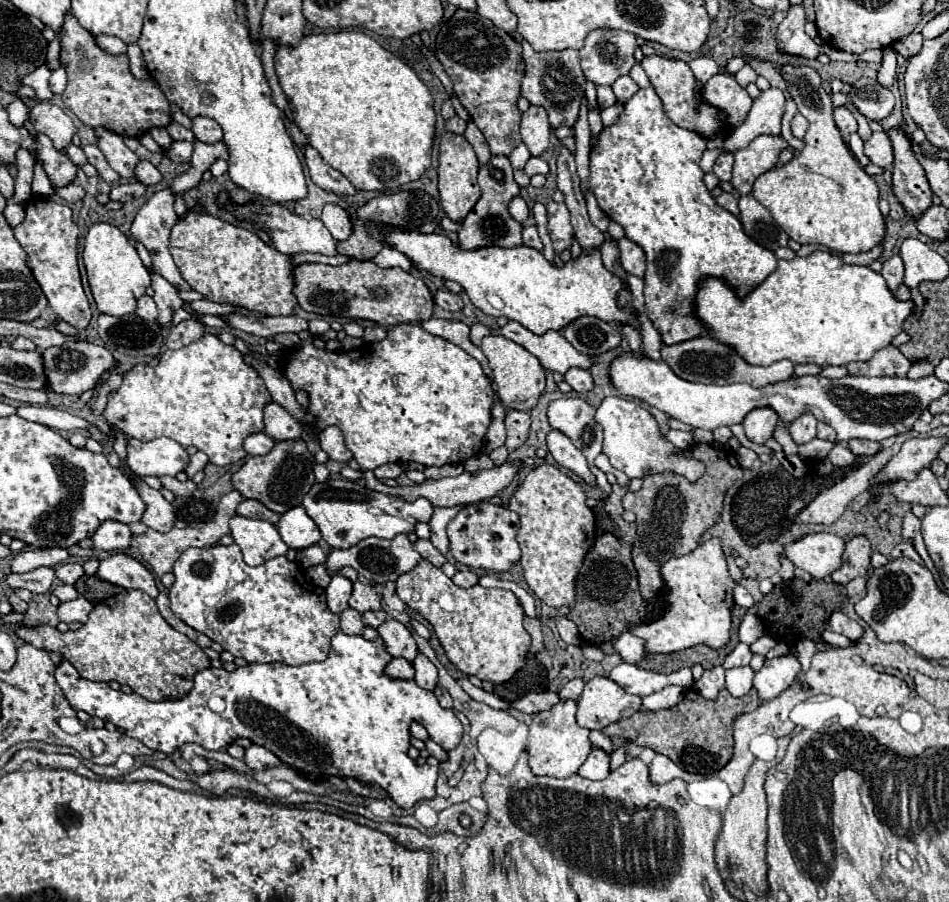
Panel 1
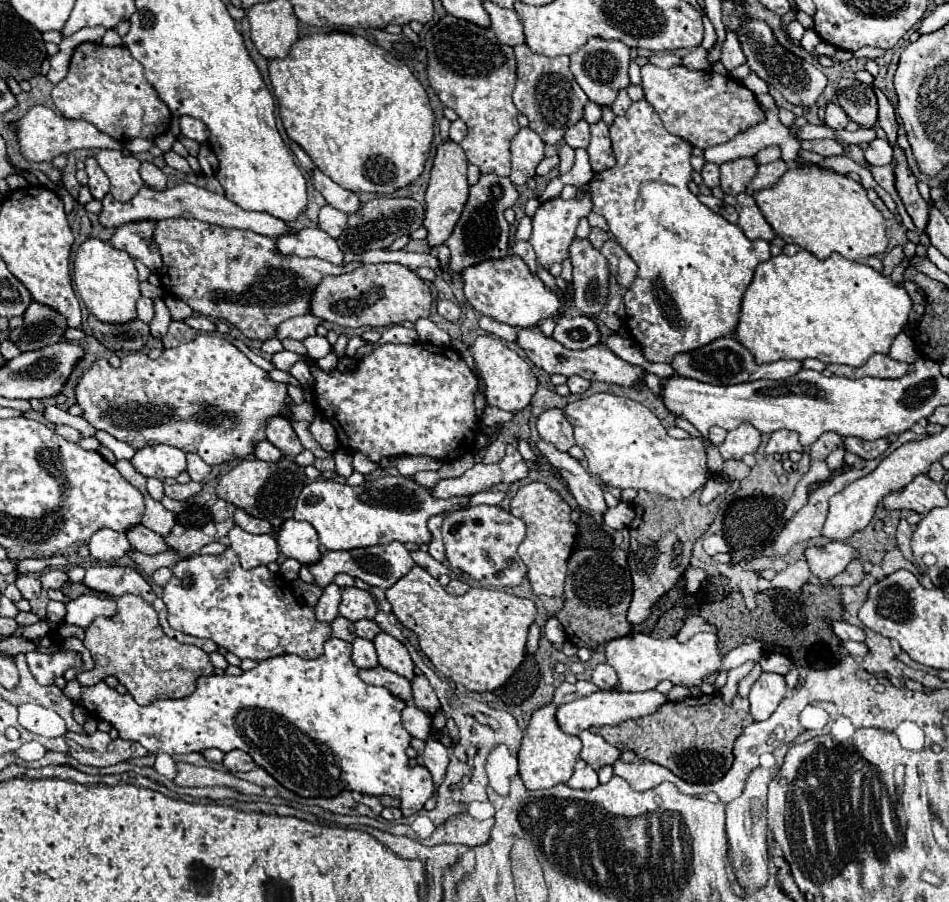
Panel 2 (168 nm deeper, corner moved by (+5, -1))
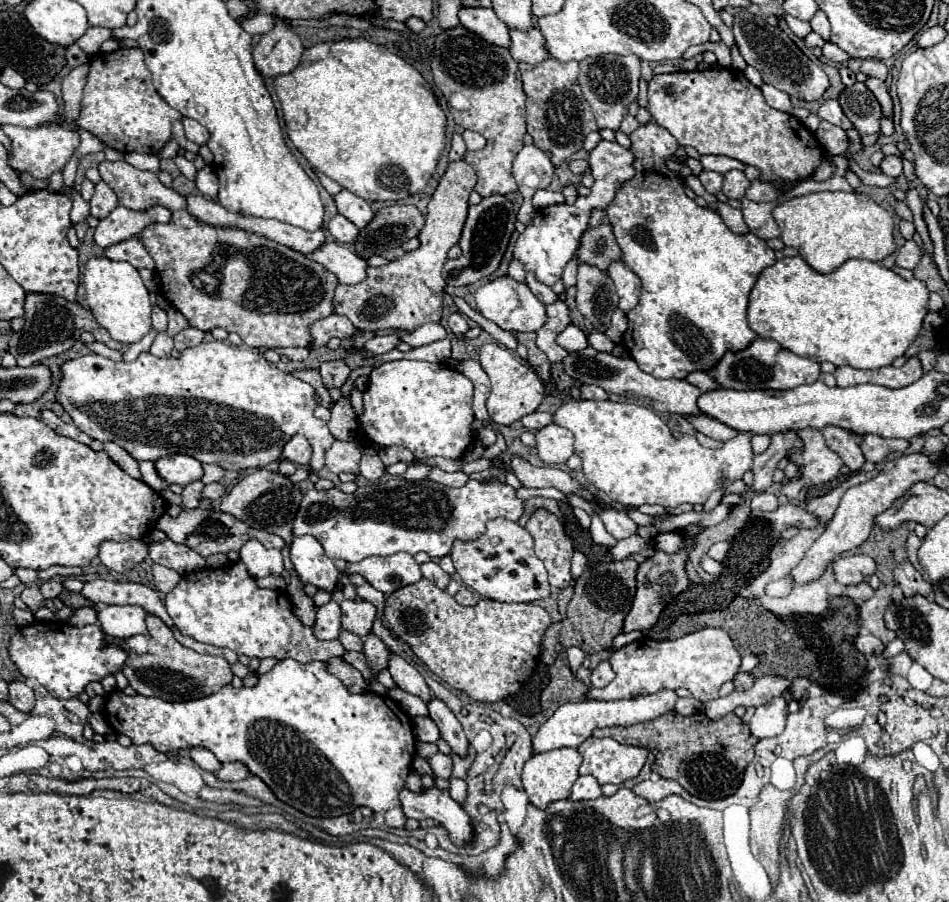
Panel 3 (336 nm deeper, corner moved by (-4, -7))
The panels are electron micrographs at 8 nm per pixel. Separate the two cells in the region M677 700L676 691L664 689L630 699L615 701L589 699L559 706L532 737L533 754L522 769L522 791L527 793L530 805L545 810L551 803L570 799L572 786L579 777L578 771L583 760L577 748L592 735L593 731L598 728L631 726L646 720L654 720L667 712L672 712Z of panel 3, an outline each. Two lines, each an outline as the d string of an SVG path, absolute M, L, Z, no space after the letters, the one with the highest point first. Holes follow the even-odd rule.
M664 689L630 699L615 701L589 699L583 702L562 704L546 722L542 723L539 731L532 737L532 752L533 754L541 754L564 747L577 749L598 728L631 726L631 724L645 722L646 720L654 720L663 716L663 714L667 714L667 712L672 712L677 700L676 691Z
M569 747L532 754L521 773L522 791L527 793L530 805L536 806L539 810L545 810L551 803L570 799L572 786L579 777L578 771L582 760L577 749Z

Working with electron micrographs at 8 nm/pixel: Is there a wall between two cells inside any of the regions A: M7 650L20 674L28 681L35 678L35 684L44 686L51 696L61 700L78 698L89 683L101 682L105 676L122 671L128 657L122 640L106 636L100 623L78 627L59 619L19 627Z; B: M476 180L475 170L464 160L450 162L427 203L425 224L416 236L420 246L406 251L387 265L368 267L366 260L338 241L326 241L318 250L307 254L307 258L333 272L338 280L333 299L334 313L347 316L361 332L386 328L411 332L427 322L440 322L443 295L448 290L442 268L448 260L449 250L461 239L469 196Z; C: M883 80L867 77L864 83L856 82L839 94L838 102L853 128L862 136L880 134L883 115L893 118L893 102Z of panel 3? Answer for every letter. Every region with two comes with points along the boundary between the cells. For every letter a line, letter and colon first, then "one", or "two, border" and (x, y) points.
A: one
B: two, border (368, 267), (366, 269), (366, 277), (361, 281), (354, 284), (338, 283)
C: two, border (864, 82), (878, 101), (884, 114)

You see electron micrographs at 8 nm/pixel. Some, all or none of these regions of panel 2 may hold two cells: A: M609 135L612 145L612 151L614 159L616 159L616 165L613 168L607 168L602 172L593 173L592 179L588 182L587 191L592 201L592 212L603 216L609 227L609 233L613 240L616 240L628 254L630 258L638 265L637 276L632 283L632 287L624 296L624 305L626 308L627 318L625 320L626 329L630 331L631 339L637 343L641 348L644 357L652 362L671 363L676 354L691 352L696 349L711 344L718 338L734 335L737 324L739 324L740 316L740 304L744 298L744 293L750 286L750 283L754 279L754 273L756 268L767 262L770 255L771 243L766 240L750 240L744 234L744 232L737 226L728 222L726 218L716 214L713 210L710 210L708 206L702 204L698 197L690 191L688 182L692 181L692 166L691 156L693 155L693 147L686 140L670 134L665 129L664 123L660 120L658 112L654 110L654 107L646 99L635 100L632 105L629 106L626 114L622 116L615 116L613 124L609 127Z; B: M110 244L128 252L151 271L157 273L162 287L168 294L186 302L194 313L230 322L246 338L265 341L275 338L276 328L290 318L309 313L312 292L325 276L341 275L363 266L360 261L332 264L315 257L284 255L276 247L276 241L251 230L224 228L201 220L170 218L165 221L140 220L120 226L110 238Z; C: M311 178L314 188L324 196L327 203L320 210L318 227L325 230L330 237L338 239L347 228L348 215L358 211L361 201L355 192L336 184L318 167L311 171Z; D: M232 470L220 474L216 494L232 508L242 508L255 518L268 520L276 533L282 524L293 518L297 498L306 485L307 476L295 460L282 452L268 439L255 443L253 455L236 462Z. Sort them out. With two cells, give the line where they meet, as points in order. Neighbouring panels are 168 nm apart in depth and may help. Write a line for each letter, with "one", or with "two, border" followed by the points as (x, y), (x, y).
A: one
B: two, border (157, 223), (153, 231), (153, 242), (159, 250), (162, 261), (162, 266), (157, 273)
C: two, border (327, 203), (341, 209), (347, 215)
D: two, border (252, 456), (265, 461), (276, 461), (282, 457)

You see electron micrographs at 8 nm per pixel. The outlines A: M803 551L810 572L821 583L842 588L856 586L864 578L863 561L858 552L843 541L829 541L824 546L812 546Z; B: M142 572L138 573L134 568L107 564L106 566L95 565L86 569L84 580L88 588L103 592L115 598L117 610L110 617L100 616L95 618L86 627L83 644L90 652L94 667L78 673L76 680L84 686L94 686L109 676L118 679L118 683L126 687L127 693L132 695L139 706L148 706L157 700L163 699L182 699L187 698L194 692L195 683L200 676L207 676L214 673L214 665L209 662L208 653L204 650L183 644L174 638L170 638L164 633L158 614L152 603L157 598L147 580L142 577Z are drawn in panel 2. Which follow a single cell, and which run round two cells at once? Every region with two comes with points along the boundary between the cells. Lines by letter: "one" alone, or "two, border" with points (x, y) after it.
A: two, border (858, 558), (855, 557), (829, 582)
B: two, border (115, 599), (123, 593), (134, 593), (151, 604)

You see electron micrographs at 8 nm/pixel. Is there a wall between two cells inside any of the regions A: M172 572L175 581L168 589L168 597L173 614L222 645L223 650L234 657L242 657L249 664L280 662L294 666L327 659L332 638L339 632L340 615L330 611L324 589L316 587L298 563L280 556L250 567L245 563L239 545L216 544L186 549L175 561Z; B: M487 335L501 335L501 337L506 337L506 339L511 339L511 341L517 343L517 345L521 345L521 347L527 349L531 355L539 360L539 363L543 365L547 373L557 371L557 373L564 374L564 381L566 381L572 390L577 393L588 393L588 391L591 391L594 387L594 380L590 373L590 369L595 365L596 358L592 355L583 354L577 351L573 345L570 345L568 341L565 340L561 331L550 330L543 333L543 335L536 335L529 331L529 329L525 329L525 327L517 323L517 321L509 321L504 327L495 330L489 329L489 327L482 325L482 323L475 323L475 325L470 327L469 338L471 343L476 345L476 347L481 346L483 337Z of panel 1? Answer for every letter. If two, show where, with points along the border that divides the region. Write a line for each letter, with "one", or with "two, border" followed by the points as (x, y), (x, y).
A: one
B: two, border (589, 370), (572, 366), (563, 373)

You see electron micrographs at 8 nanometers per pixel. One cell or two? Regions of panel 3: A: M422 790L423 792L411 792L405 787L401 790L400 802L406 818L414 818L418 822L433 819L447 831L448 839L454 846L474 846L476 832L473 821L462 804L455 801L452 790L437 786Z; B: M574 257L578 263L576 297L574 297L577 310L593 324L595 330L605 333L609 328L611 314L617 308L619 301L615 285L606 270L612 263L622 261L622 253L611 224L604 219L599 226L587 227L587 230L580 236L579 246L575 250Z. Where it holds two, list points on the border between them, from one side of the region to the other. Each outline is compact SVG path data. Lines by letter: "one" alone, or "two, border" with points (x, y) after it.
A: one
B: two, border (578, 265), (587, 264), (606, 271)

